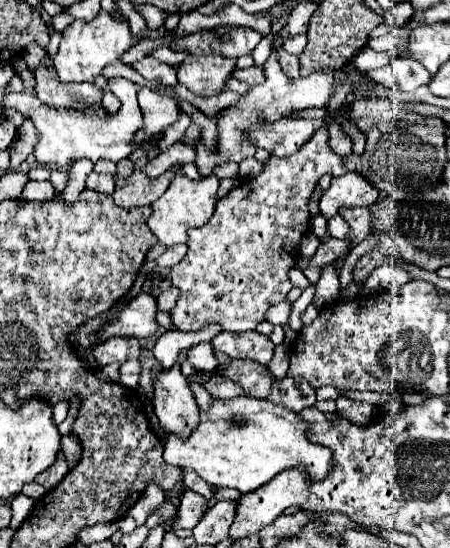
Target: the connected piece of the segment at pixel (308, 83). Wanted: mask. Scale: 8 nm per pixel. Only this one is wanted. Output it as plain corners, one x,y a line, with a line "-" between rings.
271,49
271,55
267,59
265,67
265,81
261,85
255,85
253,89
247,91
247,95
243,95
241,101
237,101
235,105
231,105
217,121
219,125
219,147
217,151
209,151
203,149
203,145
197,141
195,151
197,151
197,169
203,177
211,175
213,167
225,163
225,161
243,161
247,157
253,157
255,147
243,137
243,131
247,131
249,127
253,127
253,123
257,123
259,119
267,119
267,121
277,121
283,115
289,115
291,109
313,109
313,107
325,107
331,99
331,95
335,93
335,81
343,81
347,77
347,73
343,69
325,69
325,73
313,73
309,77
301,77
291,81
279,65
279,57
275,53
275,49

